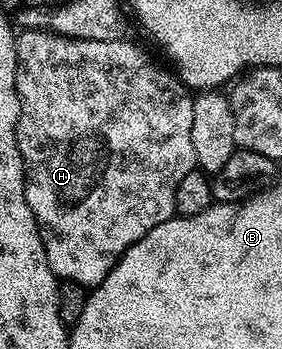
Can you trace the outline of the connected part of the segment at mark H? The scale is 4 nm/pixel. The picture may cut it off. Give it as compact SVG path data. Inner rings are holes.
M51 29L45 31L21 31L16 35L16 53L18 54L18 72L16 73L16 89L20 101L20 117L16 125L16 145L20 149L22 168L26 170L26 196L28 209L36 217L42 228L44 253L48 257L48 265L59 280L68 283L80 283L87 289L93 289L108 277L110 270L118 263L128 248L136 245L140 237L144 237L156 225L175 218L174 202L176 201L176 185L190 171L198 167L196 149L192 149L192 113L195 96L169 66L161 67L148 52L129 38L110 41L72 39L59 35Z

